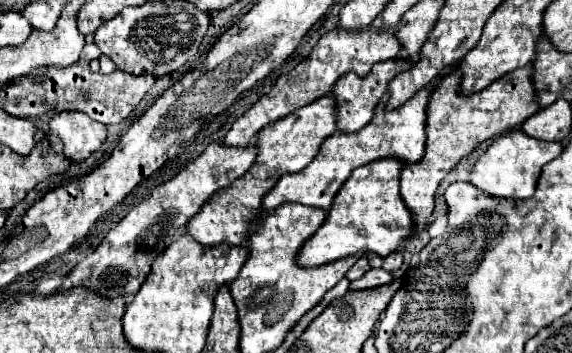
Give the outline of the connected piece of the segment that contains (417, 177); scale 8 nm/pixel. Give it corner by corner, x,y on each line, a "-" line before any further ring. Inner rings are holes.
533,62
523,68
517,68
505,74
501,80
495,80
491,86
463,96
461,94
461,72
455,70
447,74
429,100
427,106
427,150
423,160
415,164
407,164
401,172
401,196
409,206
415,218
415,234
423,230
433,214
435,194
441,180
465,158
469,156
481,142
521,126
531,114
539,112
537,100
533,98

